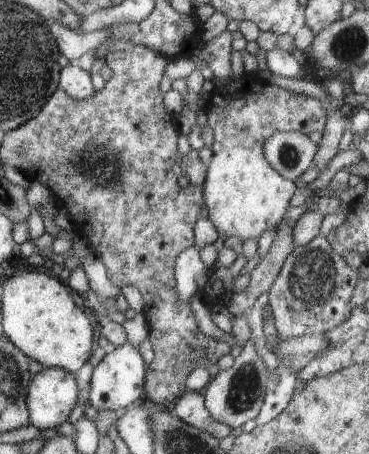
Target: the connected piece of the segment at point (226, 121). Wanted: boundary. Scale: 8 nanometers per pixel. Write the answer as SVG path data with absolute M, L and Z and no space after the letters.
M225 31L209 40L201 57L207 62L213 79L218 81L207 98L203 110L214 142L211 160L207 162L205 194L207 217L223 238L239 238L241 242L259 239L267 230L277 229L295 192L295 184L281 174L266 159L265 143L279 131L300 131L305 135L326 129L328 116L317 98L287 91L257 76L244 72L235 76L231 69L232 33Z

